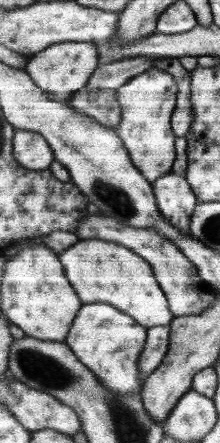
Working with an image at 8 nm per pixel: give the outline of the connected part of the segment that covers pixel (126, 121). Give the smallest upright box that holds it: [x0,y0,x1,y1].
[113,68,179,184]

